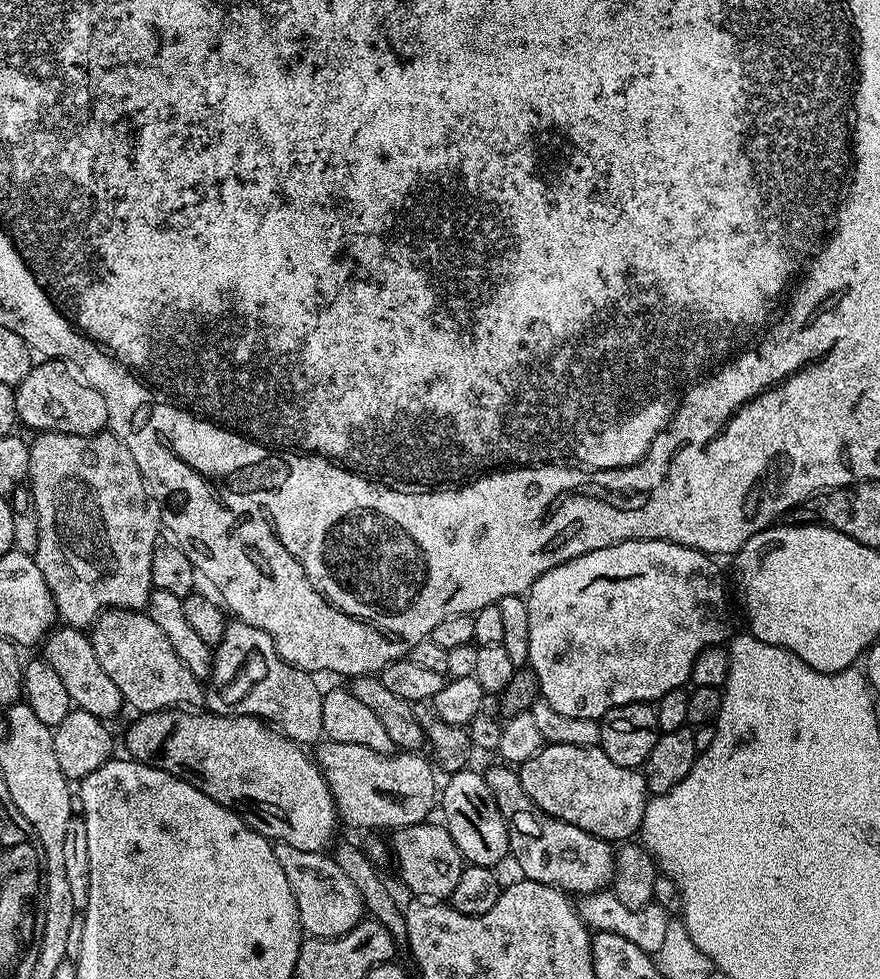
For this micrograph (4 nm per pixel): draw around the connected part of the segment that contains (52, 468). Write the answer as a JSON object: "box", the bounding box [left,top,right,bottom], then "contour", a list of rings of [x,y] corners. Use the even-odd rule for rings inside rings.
{"box":[27,430,162,630],"contour":[[[108,430],[97,432],[94,436],[41,432],[33,437],[28,445],[30,462],[28,463],[27,483],[32,489],[32,504],[36,507],[36,517],[38,518],[38,546],[34,553],[34,559],[38,570],[42,570],[42,578],[54,598],[59,619],[65,625],[88,630],[96,623],[100,613],[109,608],[147,609],[148,599],[153,589],[150,578],[150,558],[154,558],[154,546],[157,540],[161,539],[162,525],[159,511],[150,503],[150,493],[138,470],[138,462],[134,462],[134,454],[130,454],[130,450],[126,450],[122,441]]]}

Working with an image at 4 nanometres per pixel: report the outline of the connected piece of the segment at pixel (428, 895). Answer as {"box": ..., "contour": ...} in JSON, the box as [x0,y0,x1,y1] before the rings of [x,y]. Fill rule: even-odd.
{"box":[390,822,466,902],"contour":[[[425,822],[397,828],[391,833],[390,852],[396,856],[396,864],[400,867],[400,880],[412,891],[411,895],[429,902],[444,902],[451,897],[458,878],[462,878],[462,870],[466,866],[464,855],[454,846],[454,838],[450,838],[443,823]]]}

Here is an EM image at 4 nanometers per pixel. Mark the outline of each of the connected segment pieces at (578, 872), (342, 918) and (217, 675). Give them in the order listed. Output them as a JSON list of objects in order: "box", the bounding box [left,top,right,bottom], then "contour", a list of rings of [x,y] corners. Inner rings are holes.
[{"box":[482,763,616,894],"contour":[[[495,763],[483,769],[482,775],[508,824],[508,850],[511,859],[516,859],[520,867],[519,875],[569,894],[605,891],[614,874],[616,853],[613,845],[594,834],[586,834],[586,830],[578,830],[578,826],[570,826],[570,822],[562,822],[546,814],[532,801],[530,794],[522,790],[519,771],[507,763]]]},{"box":[272,842,366,940],"contour":[[[279,842],[273,843],[272,849],[274,858],[278,858],[278,866],[282,866],[286,874],[286,882],[290,882],[290,890],[294,890],[300,926],[309,937],[317,940],[338,938],[360,924],[366,912],[364,900],[358,894],[358,886],[342,874],[331,855],[294,850],[294,846]]]},{"box":[206,619,324,746],"contour":[[[233,619],[226,626],[226,634],[222,634],[222,642],[212,654],[212,674],[206,688],[206,708],[217,716],[254,716],[257,720],[275,726],[289,740],[295,740],[301,746],[312,743],[315,745],[324,736],[324,727],[322,688],[312,680],[315,679],[309,673],[290,666],[280,657],[272,636],[266,634],[266,630],[258,630],[246,622]]]}]

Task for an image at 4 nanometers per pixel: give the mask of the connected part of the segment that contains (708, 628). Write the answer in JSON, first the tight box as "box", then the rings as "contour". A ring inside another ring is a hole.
{"box":[526,540,729,720],"contour":[[[627,540],[614,546],[606,546],[602,550],[590,550],[590,554],[582,554],[573,560],[562,562],[546,574],[537,578],[526,593],[528,613],[530,614],[530,654],[528,664],[532,673],[540,683],[540,694],[543,700],[550,702],[558,714],[566,714],[566,718],[590,718],[599,720],[610,710],[627,704],[643,704],[662,699],[670,690],[684,688],[691,681],[694,670],[694,658],[702,654],[704,648],[711,644],[723,645],[729,639],[728,632],[728,600],[724,597],[724,584],[716,573],[713,557],[706,552],[693,548],[684,548],[674,542],[665,540]]]}

